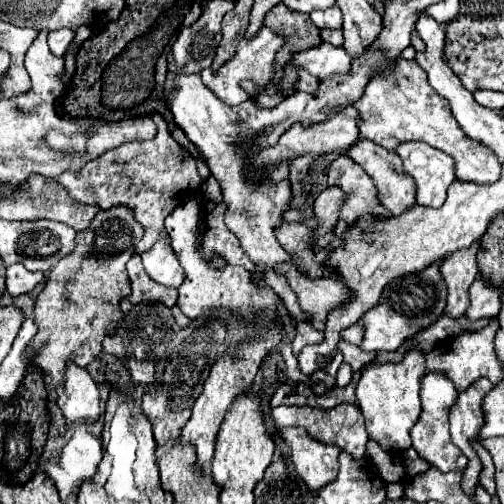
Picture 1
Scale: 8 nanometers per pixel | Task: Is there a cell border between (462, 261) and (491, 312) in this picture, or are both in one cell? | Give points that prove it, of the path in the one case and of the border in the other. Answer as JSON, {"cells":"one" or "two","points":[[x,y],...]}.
{"cells":"two","points":[[464,315],[466,309],[469,307],[470,304],[469,288],[471,287],[471,284],[473,284],[473,282],[479,276]]}

